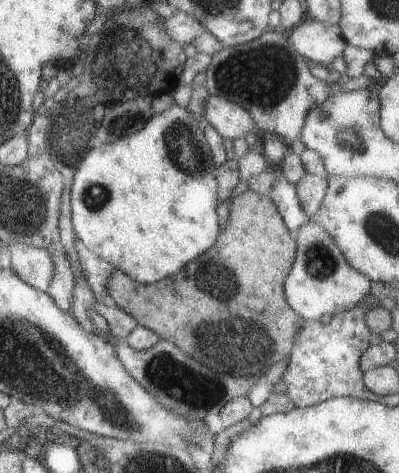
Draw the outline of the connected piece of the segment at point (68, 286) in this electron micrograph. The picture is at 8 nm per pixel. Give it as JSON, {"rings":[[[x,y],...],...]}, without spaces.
{"rings":[[[66,254],[54,257],[54,262],[57,264],[56,274],[47,289],[47,294],[63,312],[69,313],[72,307],[71,294],[73,294],[76,283],[75,276],[73,276],[73,270],[67,261]]]}

